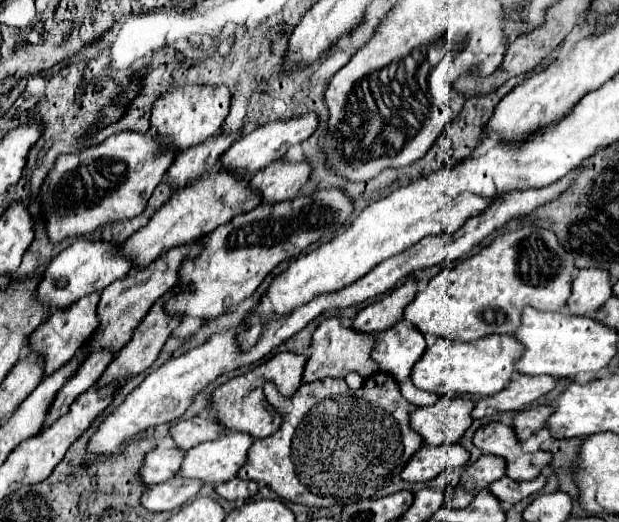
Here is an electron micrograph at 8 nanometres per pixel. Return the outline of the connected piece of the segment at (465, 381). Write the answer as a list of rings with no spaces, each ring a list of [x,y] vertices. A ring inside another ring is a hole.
[[[488,335],[474,343],[438,339],[432,347],[426,349],[422,359],[412,371],[412,383],[424,391],[436,391],[440,395],[454,393],[476,393],[476,395],[494,395],[508,387],[516,373],[516,363],[522,357],[526,347],[514,335]]]

